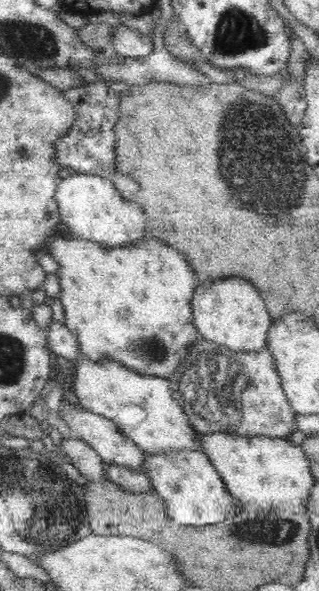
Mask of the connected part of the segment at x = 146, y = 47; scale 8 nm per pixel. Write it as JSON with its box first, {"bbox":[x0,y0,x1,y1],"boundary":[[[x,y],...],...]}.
{"bbox":[111,23,156,58],"boundary":[[[123,23],[116,26],[116,38],[111,45],[111,51],[116,51],[124,57],[141,58],[152,54],[155,50],[156,39],[151,35],[142,34]]]}

